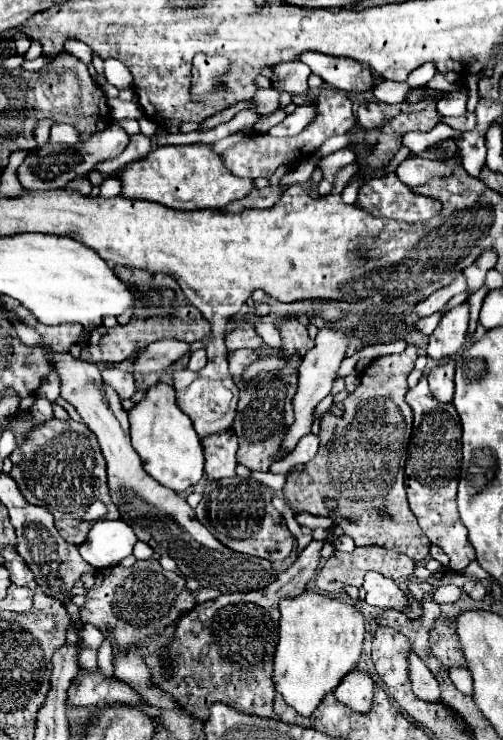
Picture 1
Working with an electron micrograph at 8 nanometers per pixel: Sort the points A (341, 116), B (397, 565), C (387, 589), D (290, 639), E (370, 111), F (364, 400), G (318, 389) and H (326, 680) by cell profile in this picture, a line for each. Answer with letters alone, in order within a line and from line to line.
A
B
C
D H
E
F
G

